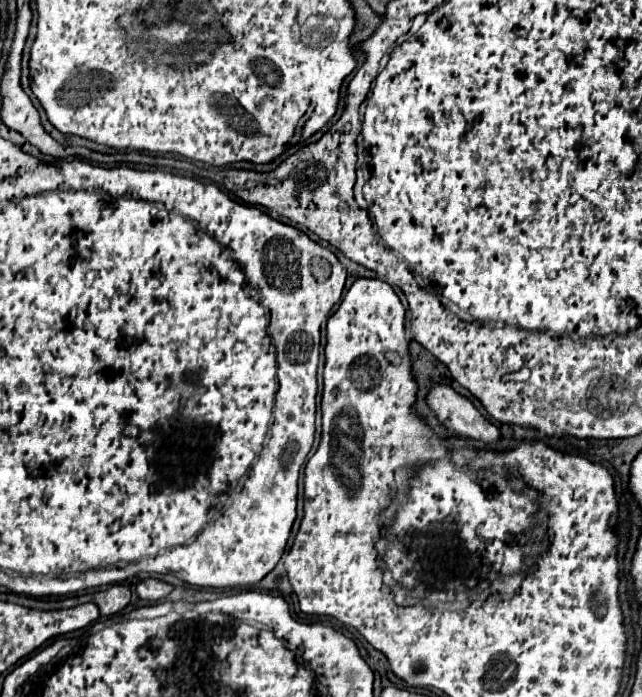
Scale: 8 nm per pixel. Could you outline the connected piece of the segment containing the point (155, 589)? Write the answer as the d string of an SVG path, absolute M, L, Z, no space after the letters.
M145 578L139 582L137 586L137 596L143 598L143 600L151 600L151 602L157 602L161 598L165 598L169 592L173 590L171 584L163 582L163 580L155 580L155 578Z

